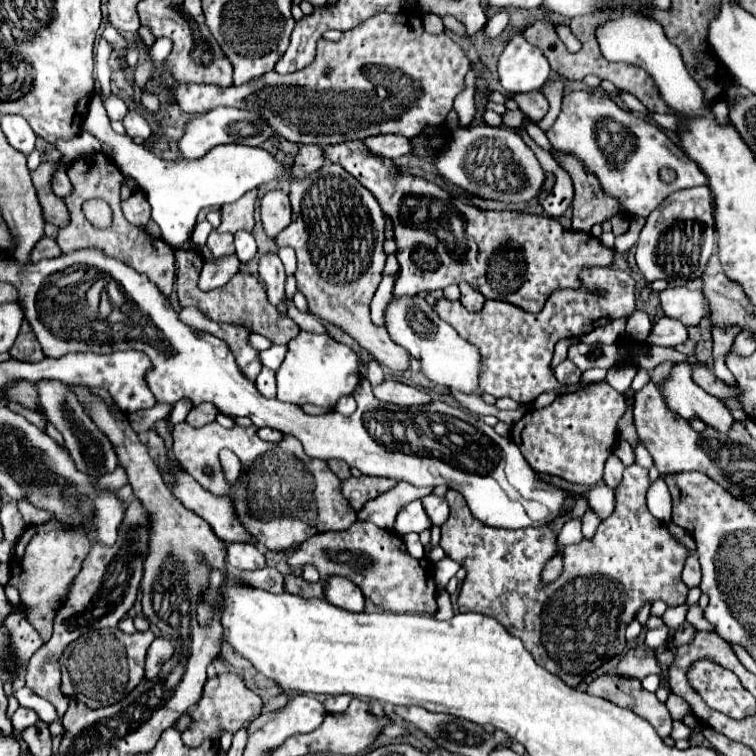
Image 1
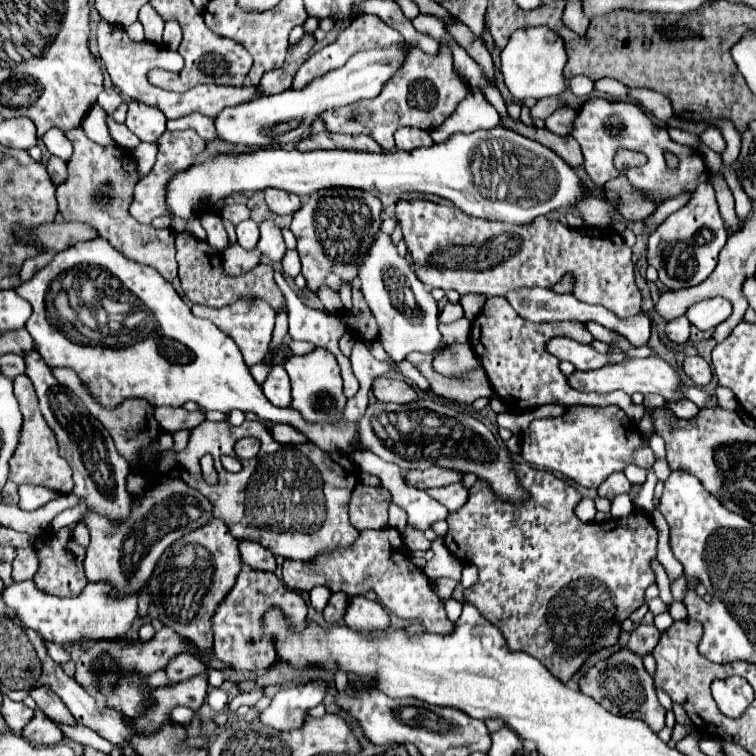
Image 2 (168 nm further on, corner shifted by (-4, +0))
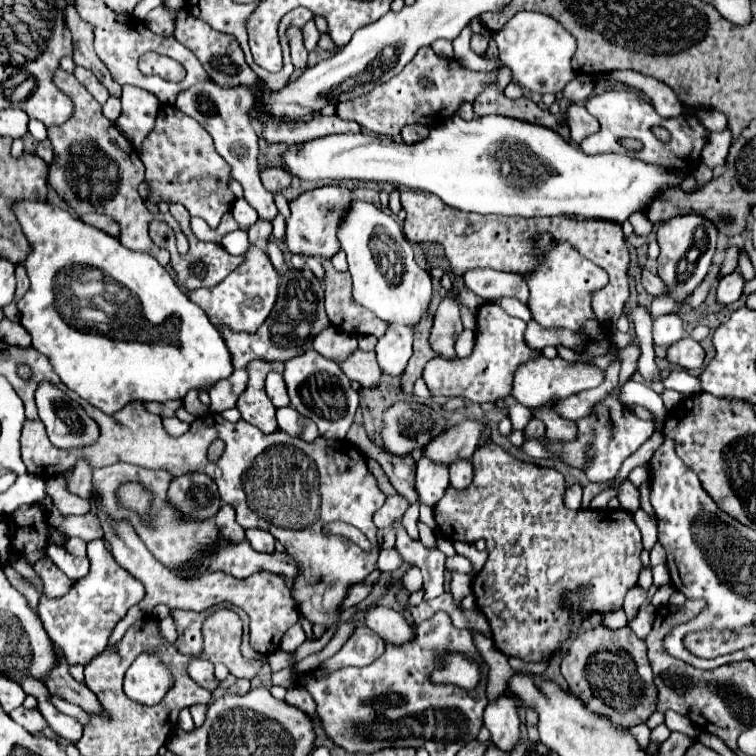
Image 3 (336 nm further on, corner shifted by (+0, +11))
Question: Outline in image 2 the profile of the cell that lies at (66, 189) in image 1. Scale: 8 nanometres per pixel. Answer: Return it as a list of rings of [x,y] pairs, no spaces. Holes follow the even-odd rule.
[[[51,157],[49,163],[47,163],[47,171],[49,171],[49,175],[51,175],[51,179],[53,179],[55,185],[65,183],[65,179],[67,179],[67,163],[63,159]]]

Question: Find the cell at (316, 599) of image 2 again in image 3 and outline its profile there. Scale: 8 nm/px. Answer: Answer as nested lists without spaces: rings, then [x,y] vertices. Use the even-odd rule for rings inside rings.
[[[297,622],[293,628],[289,628],[289,630],[285,632],[283,642],[281,642],[281,650],[285,650],[285,652],[293,652],[293,650],[299,648],[305,640],[307,640],[307,636],[305,636],[301,624]]]

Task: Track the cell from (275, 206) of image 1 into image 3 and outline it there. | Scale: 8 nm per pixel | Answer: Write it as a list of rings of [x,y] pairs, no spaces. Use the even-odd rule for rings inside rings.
[[[273,166],[273,168],[263,168],[261,170],[261,182],[267,190],[271,190],[273,194],[279,192],[281,188],[287,190],[289,184],[291,184],[291,174],[279,166]]]

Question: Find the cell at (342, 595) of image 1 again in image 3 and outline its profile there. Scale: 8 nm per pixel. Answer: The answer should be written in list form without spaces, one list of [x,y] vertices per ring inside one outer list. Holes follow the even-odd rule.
[[[383,606],[369,610],[365,616],[365,624],[387,644],[407,644],[415,636],[411,624],[407,624],[407,620],[399,612]]]

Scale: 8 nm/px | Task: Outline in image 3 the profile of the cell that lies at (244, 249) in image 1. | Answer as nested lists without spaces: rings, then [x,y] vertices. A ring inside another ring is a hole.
[[[239,198],[237,202],[235,202],[235,206],[233,206],[233,216],[235,216],[235,220],[239,222],[239,226],[243,228],[243,230],[247,230],[251,224],[255,224],[257,222],[257,212],[249,206],[249,202],[245,200],[245,198]]]

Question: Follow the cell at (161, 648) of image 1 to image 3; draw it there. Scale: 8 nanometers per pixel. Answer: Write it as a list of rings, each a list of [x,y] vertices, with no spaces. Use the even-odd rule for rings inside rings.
[[[193,660],[193,662],[189,664],[189,676],[191,676],[197,684],[201,684],[203,688],[207,688],[207,690],[211,690],[211,692],[219,686],[219,680],[217,680],[215,674],[213,674],[213,664],[207,662],[207,660]]]

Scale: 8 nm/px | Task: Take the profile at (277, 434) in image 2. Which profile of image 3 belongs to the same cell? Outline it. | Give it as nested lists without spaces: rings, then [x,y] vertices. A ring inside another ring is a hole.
[[[291,406],[277,410],[277,422],[279,422],[279,430],[287,432],[289,436],[297,436],[297,438],[301,438],[305,442],[313,442],[315,438],[319,438],[317,424],[313,424],[313,420],[301,416]]]

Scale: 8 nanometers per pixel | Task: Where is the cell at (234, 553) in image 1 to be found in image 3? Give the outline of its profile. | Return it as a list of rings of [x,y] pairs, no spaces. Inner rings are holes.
[[[245,530],[245,538],[257,552],[273,552],[275,550],[275,538],[265,530]]]

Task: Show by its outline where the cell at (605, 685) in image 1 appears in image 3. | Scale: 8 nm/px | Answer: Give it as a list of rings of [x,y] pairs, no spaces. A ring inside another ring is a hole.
[[[605,626],[585,630],[563,656],[561,674],[569,690],[585,700],[591,712],[607,716],[613,724],[637,726],[655,712],[657,688],[647,662],[647,646],[629,626],[623,630],[609,630]]]

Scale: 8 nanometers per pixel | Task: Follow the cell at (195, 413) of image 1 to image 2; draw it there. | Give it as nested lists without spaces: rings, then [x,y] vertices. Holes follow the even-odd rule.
[[[157,407],[155,409],[155,419],[157,423],[167,431],[167,433],[175,433],[181,429],[193,429],[195,425],[205,421],[205,411],[197,409],[197,411],[185,411],[181,407]]]

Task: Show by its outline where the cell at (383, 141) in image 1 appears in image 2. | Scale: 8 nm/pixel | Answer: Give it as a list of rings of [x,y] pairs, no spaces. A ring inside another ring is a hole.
[[[397,129],[395,131],[395,147],[401,151],[413,151],[419,147],[431,147],[433,139],[429,137],[429,131],[423,129]]]

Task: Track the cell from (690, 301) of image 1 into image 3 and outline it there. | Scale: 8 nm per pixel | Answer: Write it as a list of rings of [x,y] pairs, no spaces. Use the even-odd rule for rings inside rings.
[[[731,272],[729,276],[721,278],[721,280],[719,280],[719,288],[717,288],[717,302],[719,302],[721,306],[727,306],[727,304],[739,300],[741,294],[743,294],[745,282],[747,282],[747,280],[743,278],[741,272]]]

